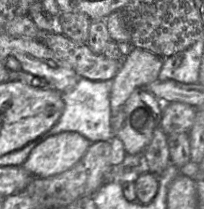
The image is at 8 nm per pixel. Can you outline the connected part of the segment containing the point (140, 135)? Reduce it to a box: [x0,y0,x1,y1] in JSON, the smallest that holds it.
[113,88,163,155]

